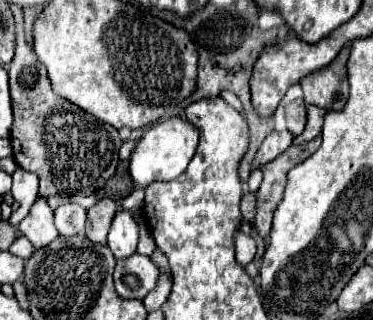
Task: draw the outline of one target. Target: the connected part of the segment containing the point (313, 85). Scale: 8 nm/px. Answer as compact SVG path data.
M344 46L328 68L322 68L300 80L306 104L314 104L328 112L338 112L348 100L348 56L350 48Z

